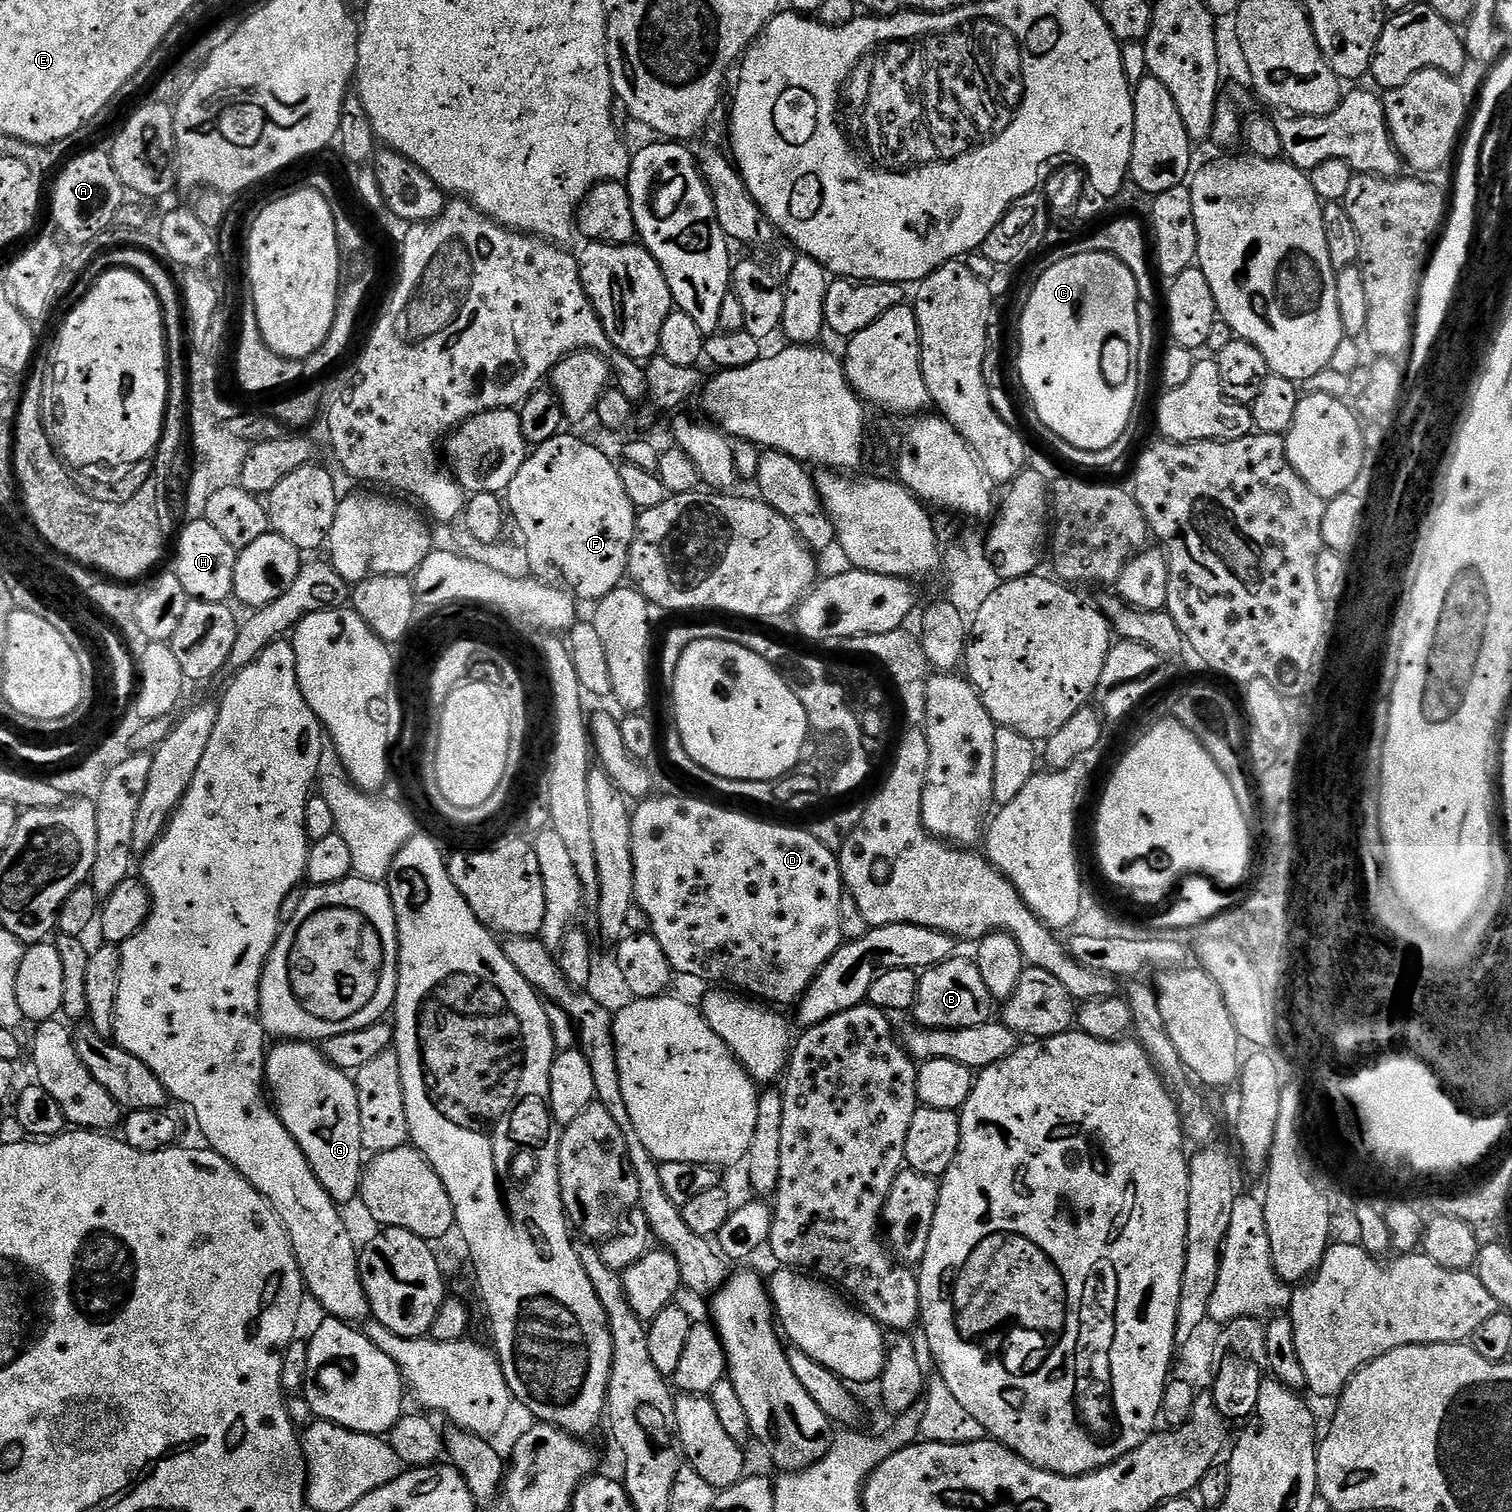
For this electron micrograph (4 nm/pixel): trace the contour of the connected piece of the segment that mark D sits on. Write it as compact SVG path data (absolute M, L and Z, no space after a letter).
M649 795L631 809L635 905L645 911L652 937L658 942L658 946L662 946L673 973L680 975L681 972L696 980L709 980L712 983L709 985L727 986L772 1006L795 1005L814 982L822 966L826 966L826 962L830 962L832 955L840 949L844 940L840 911L846 889L837 853L826 850L826 846L822 846L822 842L818 842L818 838L814 838L811 831L805 829L803 832L800 828L787 828L784 824L767 824L766 821L755 820L744 812L731 812L728 808L695 800L692 796L656 795Z

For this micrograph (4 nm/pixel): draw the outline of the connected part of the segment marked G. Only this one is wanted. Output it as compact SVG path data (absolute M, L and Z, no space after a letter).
M280 1042L275 1046L277 1048L273 1052L271 1049L264 1061L264 1078L271 1103L286 1130L290 1130L294 1142L298 1142L302 1154L306 1154L306 1162L310 1162L310 1170L314 1170L326 1194L330 1194L330 1198L337 1206L344 1205L358 1196L360 1178L364 1175L366 1167L356 1081L349 1073L329 1064L323 1051L315 1043Z

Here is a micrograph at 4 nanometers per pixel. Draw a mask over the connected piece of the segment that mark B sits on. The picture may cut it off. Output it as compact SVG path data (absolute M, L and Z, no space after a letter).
M957 954L952 959L933 968L923 969L918 986L918 998L912 1007L911 1015L922 1028L973 1028L989 1023L993 1019L994 1001L982 974L978 974L975 959L963 960Z

